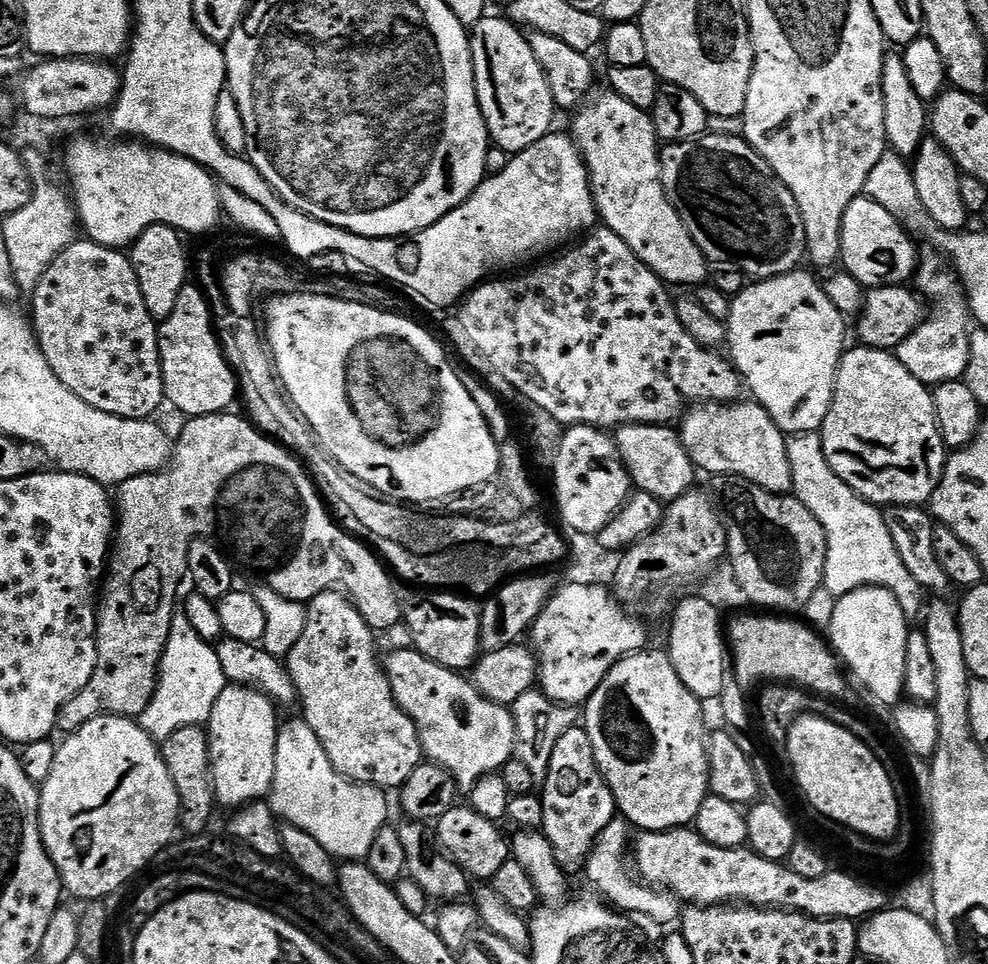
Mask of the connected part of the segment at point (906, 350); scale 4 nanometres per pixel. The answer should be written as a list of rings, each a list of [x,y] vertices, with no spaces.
[[[936,254],[919,261],[914,273],[914,288],[930,306],[930,315],[906,342],[894,350],[894,354],[918,378],[918,382],[929,386],[964,380],[970,358],[970,311],[964,285],[951,267],[940,264],[941,257]]]

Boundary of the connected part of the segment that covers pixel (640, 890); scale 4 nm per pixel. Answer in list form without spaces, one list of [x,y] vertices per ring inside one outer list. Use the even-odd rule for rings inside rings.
[[[623,818],[612,820],[610,826],[606,826],[606,830],[602,830],[602,834],[597,838],[596,845],[592,847],[592,852],[588,856],[586,873],[588,872],[589,882],[605,896],[603,899],[613,909],[619,910],[621,913],[629,912],[632,916],[645,916],[646,919],[653,920],[656,924],[672,924],[675,920],[677,923],[682,912],[681,901],[671,895],[661,894],[643,882],[637,882],[635,879],[632,881],[624,873],[624,855],[627,852],[629,855],[630,852],[628,831],[630,831],[630,825]],[[659,894],[664,896],[659,896]]]

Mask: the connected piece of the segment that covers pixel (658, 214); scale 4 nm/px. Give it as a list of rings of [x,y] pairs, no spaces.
[[[604,90],[593,104],[585,103],[575,116],[570,135],[588,167],[588,181],[592,183],[592,197],[603,227],[618,234],[665,285],[703,285],[710,264],[664,193],[660,177],[662,148],[656,139],[651,115],[638,110],[638,106],[630,106],[617,92]]]

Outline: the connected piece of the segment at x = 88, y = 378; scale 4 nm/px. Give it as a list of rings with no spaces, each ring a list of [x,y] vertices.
[[[87,238],[73,242],[35,281],[36,289],[32,292],[32,316],[30,323],[36,333],[39,344],[50,370],[67,386],[82,402],[94,406],[94,410],[102,410],[106,414],[114,414],[127,420],[146,420],[155,417],[160,403],[165,403],[164,379],[162,378],[162,362],[160,361],[160,334],[157,321],[153,320],[150,310],[146,310],[146,298],[142,298],[142,286],[138,286],[138,274],[134,270],[131,259],[123,251],[107,248]]]

